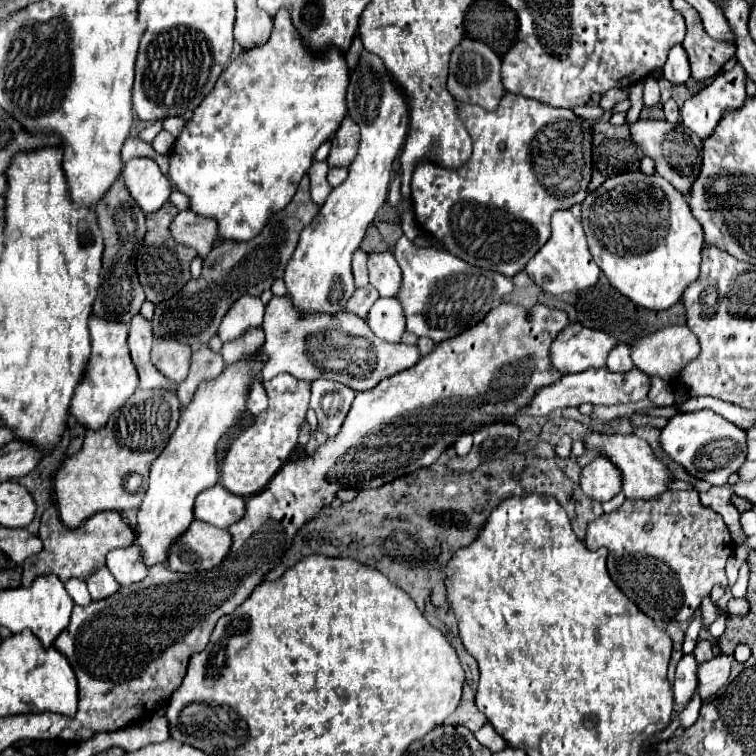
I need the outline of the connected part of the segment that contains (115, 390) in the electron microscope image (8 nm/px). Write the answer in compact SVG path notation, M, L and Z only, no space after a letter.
M90 317L90 339L92 339L92 359L86 371L84 383L76 389L72 397L72 415L92 431L106 427L108 419L134 395L138 389L138 375L136 367L130 359L128 351L128 325L124 323L104 323L102 319Z

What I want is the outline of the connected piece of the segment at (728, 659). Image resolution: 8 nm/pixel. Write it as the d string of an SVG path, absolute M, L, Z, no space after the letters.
M718 655L702 665L698 665L698 695L710 699L730 677L730 667L734 663L732 655Z

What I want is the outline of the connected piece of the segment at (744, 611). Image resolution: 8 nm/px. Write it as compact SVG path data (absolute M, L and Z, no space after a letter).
M730 599L726 605L728 617L744 617L748 615L748 601L746 599Z

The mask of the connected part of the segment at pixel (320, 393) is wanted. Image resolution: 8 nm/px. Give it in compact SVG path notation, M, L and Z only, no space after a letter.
M316 379L312 383L310 407L318 415L318 431L324 433L326 439L334 439L340 431L350 405L354 401L356 391L344 387L342 383L332 383L328 379Z

